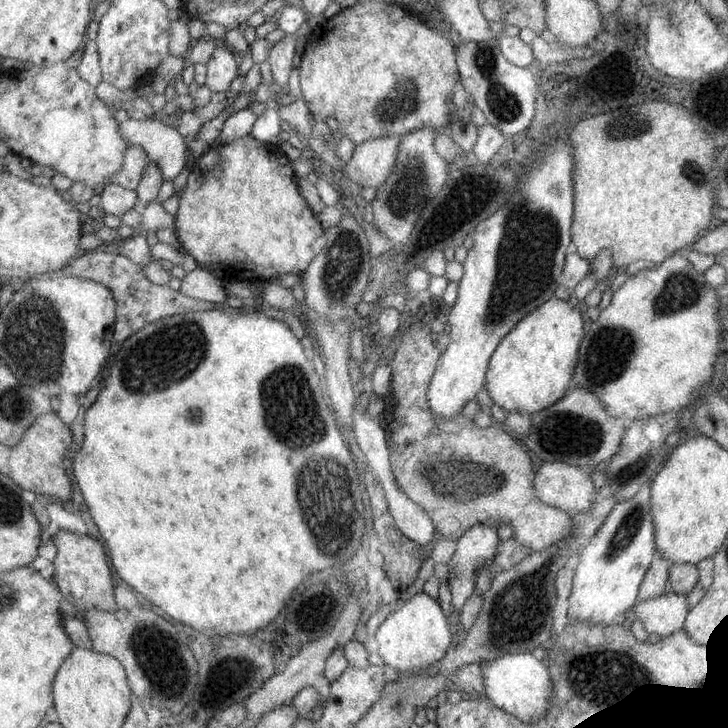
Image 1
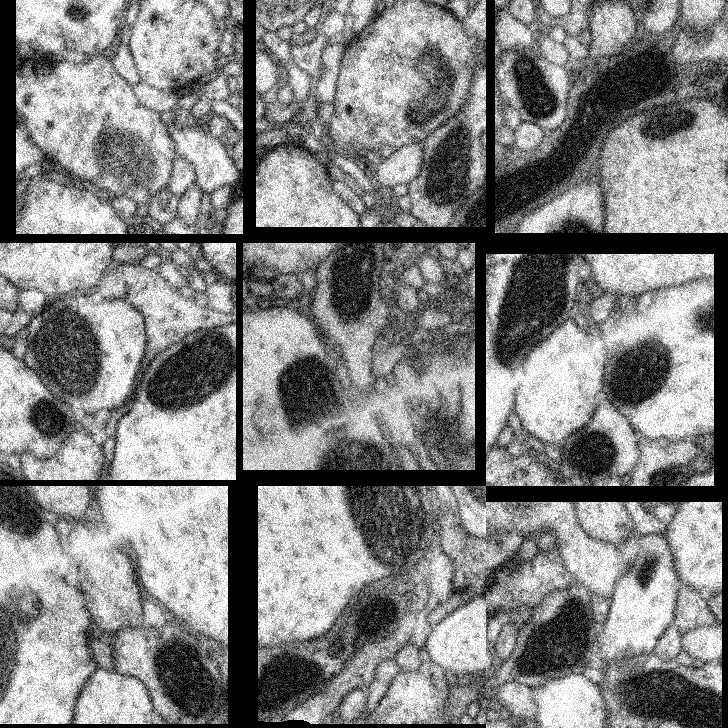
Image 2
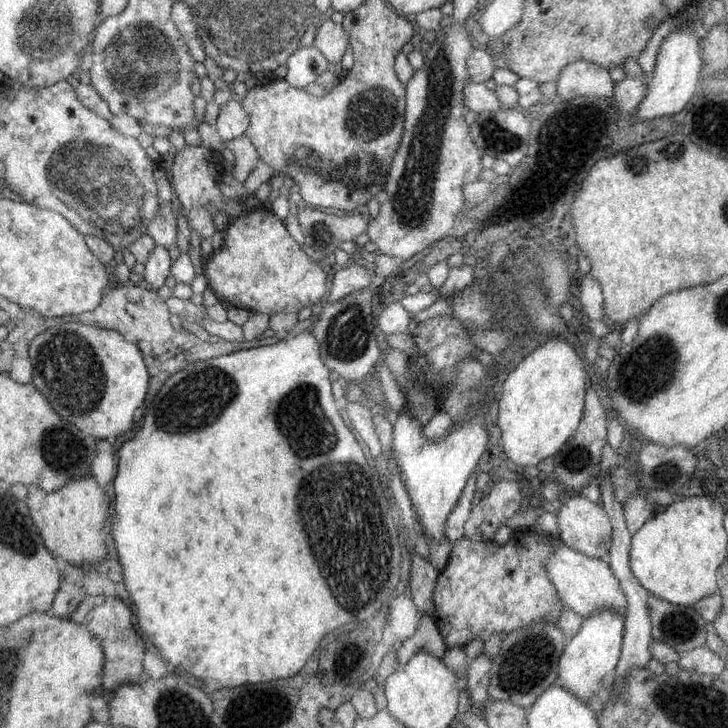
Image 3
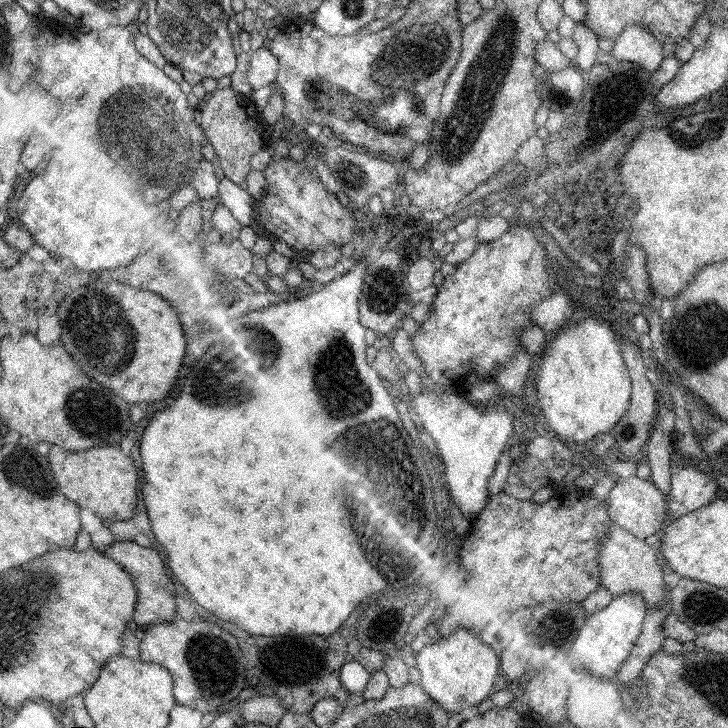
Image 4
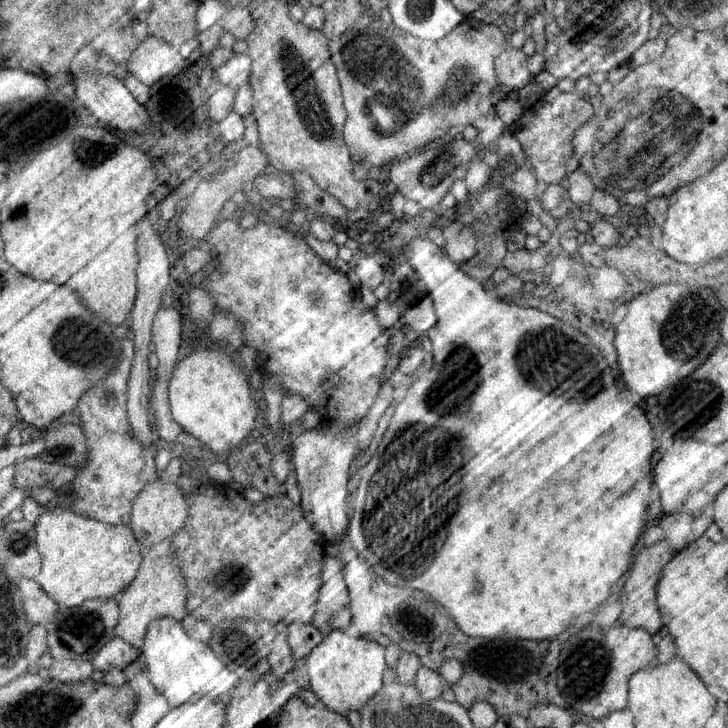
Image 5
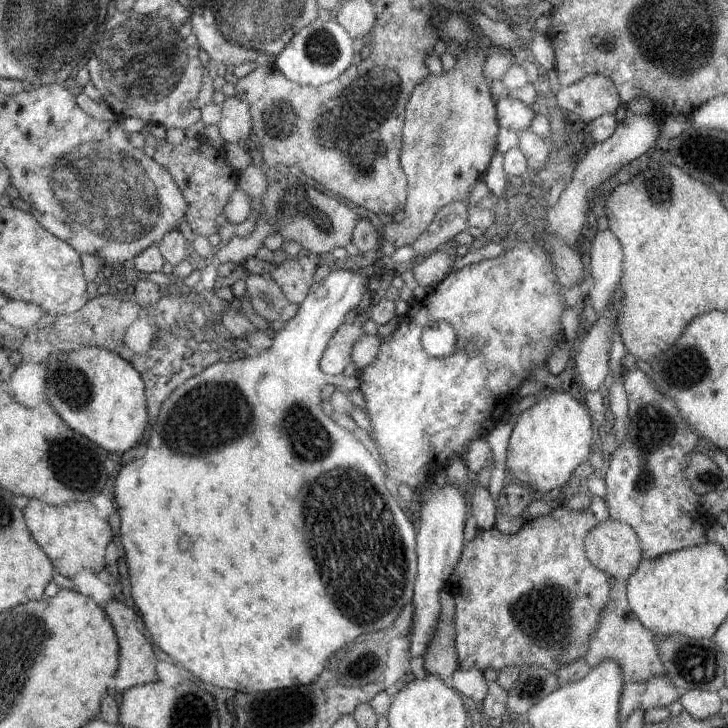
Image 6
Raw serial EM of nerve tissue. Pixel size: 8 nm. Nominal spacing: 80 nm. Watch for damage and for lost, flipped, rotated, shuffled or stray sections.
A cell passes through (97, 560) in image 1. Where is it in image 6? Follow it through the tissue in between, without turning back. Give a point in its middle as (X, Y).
(137, 661)

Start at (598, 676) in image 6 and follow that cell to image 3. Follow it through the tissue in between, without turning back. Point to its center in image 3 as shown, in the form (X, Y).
(588, 660)

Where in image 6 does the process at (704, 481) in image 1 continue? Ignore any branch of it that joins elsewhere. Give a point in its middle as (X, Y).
(684, 593)

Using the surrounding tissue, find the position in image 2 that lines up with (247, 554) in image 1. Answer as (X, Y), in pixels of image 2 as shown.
(302, 559)

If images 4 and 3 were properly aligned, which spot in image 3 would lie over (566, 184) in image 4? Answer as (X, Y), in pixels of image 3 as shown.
(528, 223)

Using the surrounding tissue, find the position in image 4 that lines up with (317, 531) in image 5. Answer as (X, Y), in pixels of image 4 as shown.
(477, 525)

